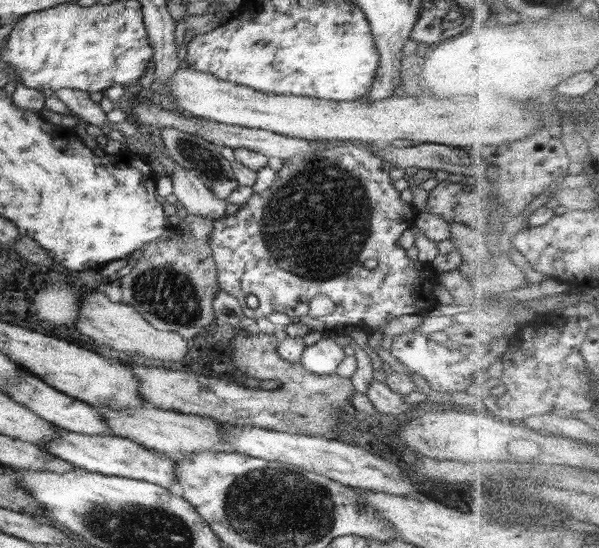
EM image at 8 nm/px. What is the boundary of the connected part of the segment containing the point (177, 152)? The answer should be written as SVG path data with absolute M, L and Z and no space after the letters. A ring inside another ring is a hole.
M161 127L160 132L167 155L169 155L175 163L187 167L188 170L195 171L196 175L201 178L201 181L215 193L215 197L227 200L227 197L231 195L231 191L235 191L238 183L237 180L235 180L231 162L221 156L220 148L204 138L173 129L173 127Z

